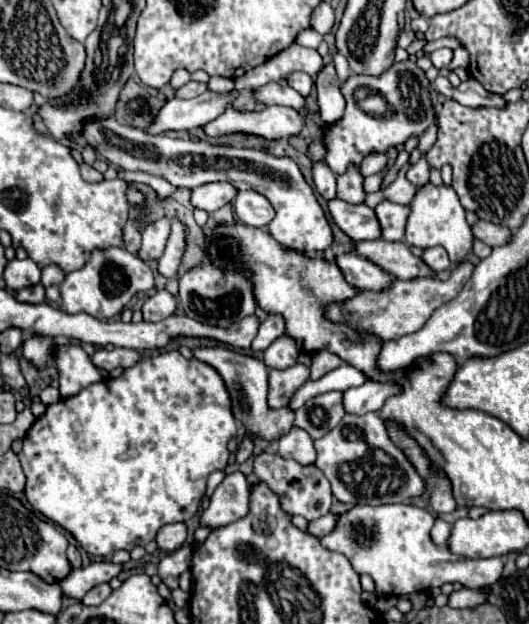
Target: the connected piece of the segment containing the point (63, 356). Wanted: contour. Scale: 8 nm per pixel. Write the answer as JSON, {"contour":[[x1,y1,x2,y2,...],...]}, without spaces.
{"contour":[[59,346,55,354,55,364,59,368,61,398,75,396,77,392,81,392,81,388,103,380,99,368,91,362,81,346]]}

